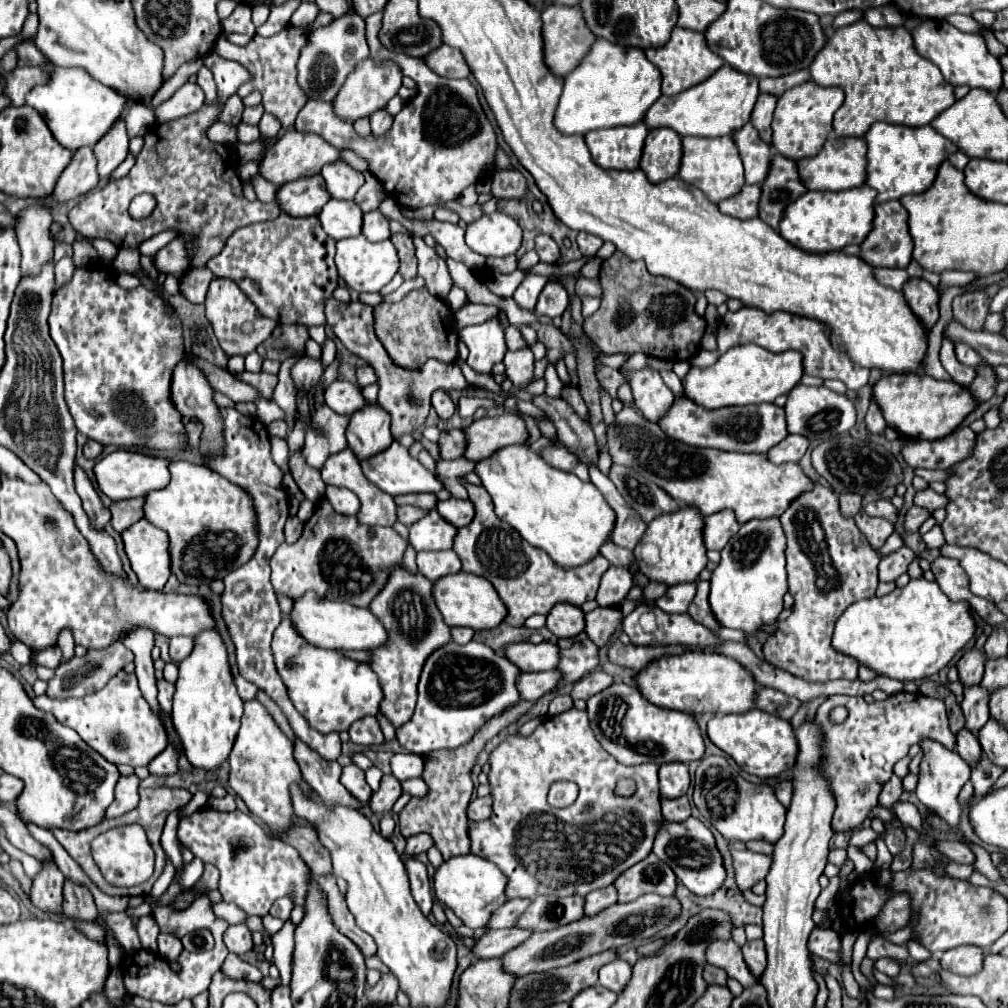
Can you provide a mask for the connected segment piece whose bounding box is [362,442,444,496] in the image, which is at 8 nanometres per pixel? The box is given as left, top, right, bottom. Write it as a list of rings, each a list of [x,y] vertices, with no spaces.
[[[394,442],[378,456],[362,462],[362,472],[372,484],[376,484],[382,492],[388,492],[390,496],[398,496],[400,492],[438,494],[444,488],[442,482],[418,460],[414,460],[398,442]]]

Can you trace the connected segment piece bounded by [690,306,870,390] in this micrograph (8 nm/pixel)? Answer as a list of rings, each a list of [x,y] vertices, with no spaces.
[[[742,306],[738,312],[728,312],[722,318],[720,328],[718,328],[718,348],[712,352],[700,349],[696,356],[690,359],[690,364],[696,367],[711,366],[718,360],[718,356],[722,356],[722,352],[730,350],[732,346],[740,346],[740,344],[758,344],[772,352],[798,350],[802,354],[804,374],[818,376],[822,380],[834,378],[834,380],[844,382],[846,388],[850,388],[850,390],[860,390],[862,386],[868,384],[870,370],[854,364],[844,350],[838,350],[832,346],[830,338],[832,338],[832,330],[830,330],[830,326],[826,326],[822,322],[816,322],[816,320],[810,320],[804,316],[796,316],[796,314],[788,314],[788,312],[766,314],[758,308]]]

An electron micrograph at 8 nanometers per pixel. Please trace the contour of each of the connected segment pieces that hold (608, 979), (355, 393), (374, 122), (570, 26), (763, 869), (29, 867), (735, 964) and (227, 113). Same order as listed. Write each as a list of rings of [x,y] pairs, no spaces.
[[[616,958],[616,960],[612,960],[600,968],[600,980],[598,982],[604,988],[620,994],[622,988],[626,986],[626,982],[630,980],[630,976],[632,976],[632,966],[624,960]]]
[[[336,380],[328,390],[326,390],[326,404],[336,412],[336,414],[342,414],[342,416],[350,416],[354,414],[356,410],[364,408],[366,406],[366,400],[360,392],[358,386],[350,384],[350,382],[342,382],[342,380]]]
[[[378,110],[370,116],[370,126],[374,136],[384,136],[384,132],[388,132],[392,126],[392,116],[386,110]]]
[[[548,6],[548,8],[542,10],[542,22],[544,22],[542,34],[544,34],[546,64],[558,76],[566,76],[588,54],[596,36],[590,32],[590,28],[586,28],[582,10],[578,6]]]
[[[732,850],[732,864],[734,864],[734,880],[740,890],[752,888],[758,880],[770,870],[770,856],[756,854],[750,850]]]
[[[12,848],[12,858],[16,858],[16,860],[20,860],[20,862],[22,862],[24,870],[26,870],[26,874],[28,874],[30,878],[34,878],[34,876],[42,870],[42,866],[40,866],[40,862],[38,862],[38,860],[34,860],[32,856],[28,856],[28,854],[24,854],[24,852],[16,850],[16,848]]]
[[[730,938],[730,940],[714,940],[706,948],[706,960],[714,966],[720,966],[728,972],[730,978],[736,978],[744,988],[756,984],[758,980],[750,974],[750,970],[744,964],[740,946]]]
[[[234,94],[226,101],[218,120],[235,126],[241,121],[243,110],[244,104],[242,99],[237,94]]]

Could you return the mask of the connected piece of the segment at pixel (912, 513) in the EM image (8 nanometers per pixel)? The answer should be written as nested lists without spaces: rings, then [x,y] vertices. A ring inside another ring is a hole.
[[[918,506],[910,508],[910,510],[906,512],[906,516],[904,516],[904,530],[906,530],[908,534],[918,532],[920,524],[922,524],[928,516],[930,516],[930,514],[928,514],[924,508],[918,508]]]

